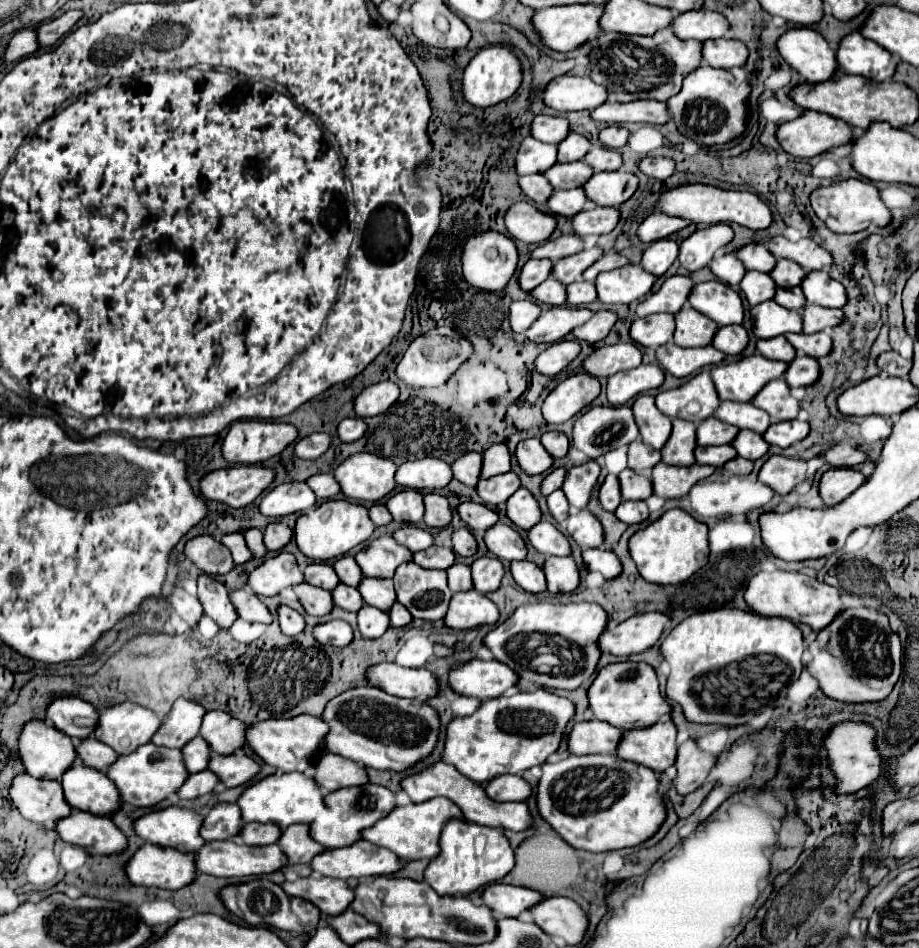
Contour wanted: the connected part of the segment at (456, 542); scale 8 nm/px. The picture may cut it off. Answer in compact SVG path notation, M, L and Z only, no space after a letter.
M460 528L460 530L454 530L452 534L452 550L460 556L474 556L478 546L476 546L476 540L474 536L470 534L468 528Z

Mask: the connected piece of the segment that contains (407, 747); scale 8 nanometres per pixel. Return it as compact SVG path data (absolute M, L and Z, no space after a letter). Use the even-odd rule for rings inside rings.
M368 686L352 688L332 698L322 714L322 720L332 728L326 740L328 752L376 770L410 770L414 764L426 760L434 752L440 736L440 716L432 706L396 698L380 688Z

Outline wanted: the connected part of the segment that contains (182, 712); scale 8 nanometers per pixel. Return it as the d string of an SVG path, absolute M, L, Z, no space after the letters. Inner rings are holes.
M178 698L170 716L164 720L160 732L152 738L156 746L166 746L166 748L182 748L188 744L192 738L198 736L202 718L206 714L206 708L194 700Z

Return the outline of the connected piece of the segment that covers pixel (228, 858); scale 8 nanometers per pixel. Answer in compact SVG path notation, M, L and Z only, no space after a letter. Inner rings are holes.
M232 840L224 842L208 842L204 848L196 852L198 870L212 876L224 876L224 878L242 878L242 876L260 876L260 874L272 874L288 866L286 854L278 848L278 844L272 846L248 846L248 844L236 844Z

